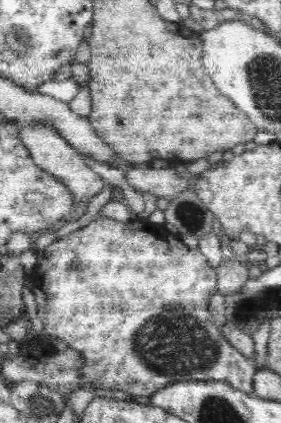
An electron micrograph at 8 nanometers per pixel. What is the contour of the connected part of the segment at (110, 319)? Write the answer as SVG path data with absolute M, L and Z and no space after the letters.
M100 217L91 221L87 226L74 231L40 252L34 271L30 276L31 289L36 295L37 314L43 321L43 332L54 338L68 342L68 346L82 353L86 359L84 375L86 382L94 387L104 390L122 390L137 400L146 400L166 385L183 381L224 381L243 393L254 395L253 378L257 367L254 358L249 359L238 349L234 348L223 336L220 326L214 324L209 311L210 297L217 292L217 270L208 265L199 248L188 248L182 243L179 235L171 233L163 225L155 225L147 219L131 218L129 221L120 222L113 218Z

